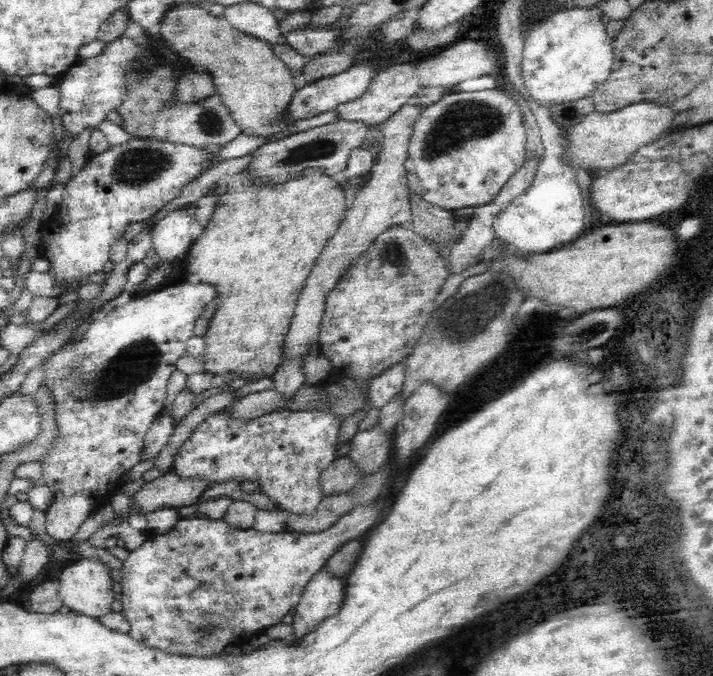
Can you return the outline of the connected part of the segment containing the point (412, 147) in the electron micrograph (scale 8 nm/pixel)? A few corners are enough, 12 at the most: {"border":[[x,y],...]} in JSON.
{"border":[[448,91],[409,140],[407,185],[456,211],[525,164],[520,103]]}

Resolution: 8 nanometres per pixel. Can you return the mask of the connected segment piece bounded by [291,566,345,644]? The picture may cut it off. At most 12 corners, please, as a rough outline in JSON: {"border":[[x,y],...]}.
{"border":[[324,568],[303,587],[293,636],[333,617],[345,597],[344,578]]}

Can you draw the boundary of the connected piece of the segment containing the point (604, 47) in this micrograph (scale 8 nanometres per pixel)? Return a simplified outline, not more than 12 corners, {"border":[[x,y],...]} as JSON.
{"border":[[598,5],[524,31],[538,105],[580,100],[614,62]]}

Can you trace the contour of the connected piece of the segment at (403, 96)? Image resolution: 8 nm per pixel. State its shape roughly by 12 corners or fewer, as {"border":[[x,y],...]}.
{"border":[[413,63],[380,70],[338,119],[376,128],[421,89]]}

